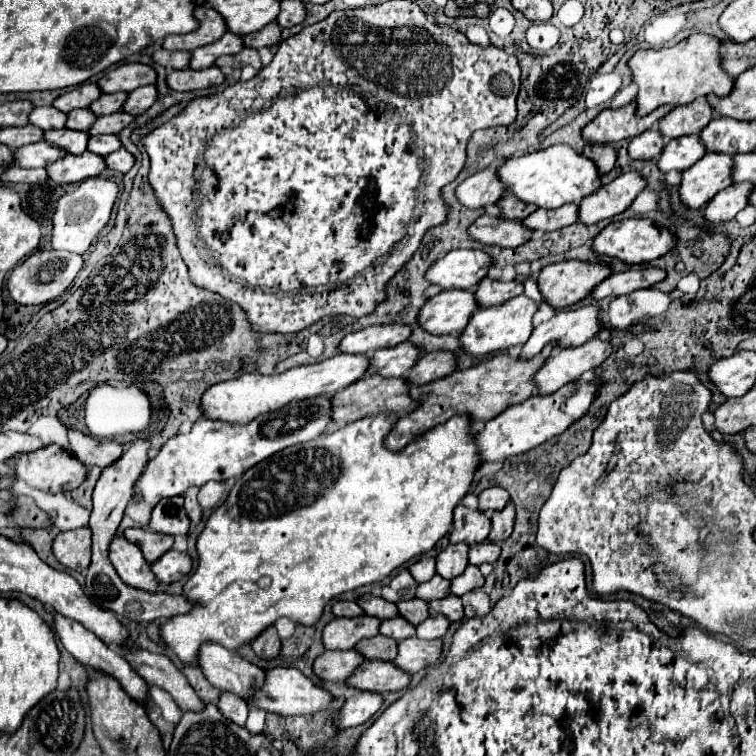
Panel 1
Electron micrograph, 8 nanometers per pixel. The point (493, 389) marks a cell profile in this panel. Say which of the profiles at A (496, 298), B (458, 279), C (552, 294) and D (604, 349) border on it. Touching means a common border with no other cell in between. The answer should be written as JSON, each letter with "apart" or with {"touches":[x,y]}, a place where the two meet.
{"A":"apart","B":"apart","C":"apart","D":{"touches":[540,368]}}

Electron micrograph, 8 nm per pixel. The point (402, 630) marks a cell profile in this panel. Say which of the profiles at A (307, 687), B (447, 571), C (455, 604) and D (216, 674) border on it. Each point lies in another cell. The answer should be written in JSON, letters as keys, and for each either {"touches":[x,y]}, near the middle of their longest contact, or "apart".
{"A":"apart","B":"apart","C":"apart","D":"apart"}

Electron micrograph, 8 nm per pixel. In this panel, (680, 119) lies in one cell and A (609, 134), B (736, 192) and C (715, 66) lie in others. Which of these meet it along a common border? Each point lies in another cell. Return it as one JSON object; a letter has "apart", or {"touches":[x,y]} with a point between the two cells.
{"A":{"touches":[667,113]},"B":"apart","C":{"touches":[690,102]}}

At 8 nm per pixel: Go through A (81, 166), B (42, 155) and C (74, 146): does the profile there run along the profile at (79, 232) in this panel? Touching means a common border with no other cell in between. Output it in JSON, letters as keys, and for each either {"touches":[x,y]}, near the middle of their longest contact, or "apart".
{"A":{"touches":[85,179]},"B":"apart","C":"apart"}

